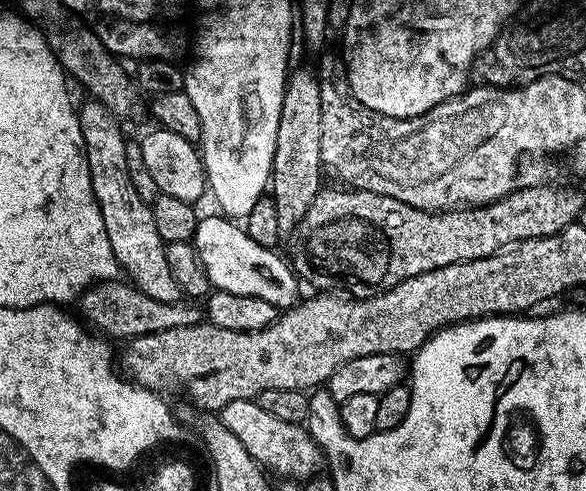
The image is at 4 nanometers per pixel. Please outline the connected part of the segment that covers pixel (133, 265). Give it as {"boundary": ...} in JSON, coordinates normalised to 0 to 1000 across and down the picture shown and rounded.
{"boundary":[[[152,208],[135,220],[133,232],[143,305],[150,310],[150,342],[157,354],[157,391],[181,458],[181,483],[188,483],[188,507],[195,507],[206,554],[227,585],[249,597],[249,605],[285,617],[309,615],[311,595],[304,572],[297,572],[297,556],[290,556],[287,507],[270,475],[270,458],[263,458],[259,424],[242,401],[235,401],[235,385],[229,385],[215,344],[215,312],[222,299],[212,293],[212,275],[205,269],[206,244],[176,210]]]}

